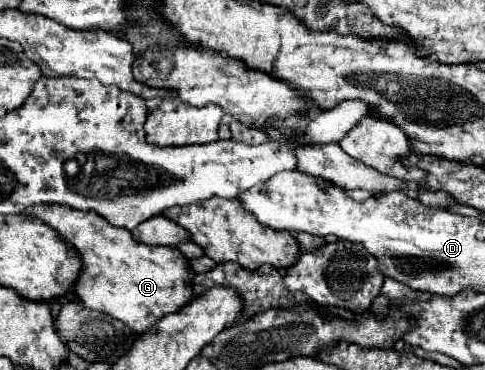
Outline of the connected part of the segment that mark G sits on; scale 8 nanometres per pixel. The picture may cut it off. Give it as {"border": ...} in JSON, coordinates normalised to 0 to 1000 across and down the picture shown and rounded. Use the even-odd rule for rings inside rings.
{"border":[[[58,559],[58,576],[111,614],[140,657],[148,657],[169,695],[173,732],[157,759],[153,792],[173,830],[223,846],[252,868],[276,900],[309,895],[309,884],[338,851],[367,841],[396,808],[392,711],[355,668],[305,668],[280,651],[268,624],[231,614],[190,570],[148,570],[144,559]]]}

